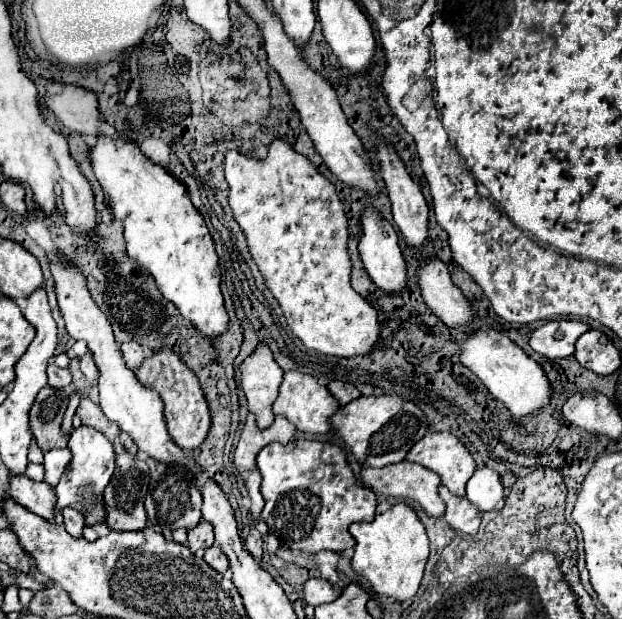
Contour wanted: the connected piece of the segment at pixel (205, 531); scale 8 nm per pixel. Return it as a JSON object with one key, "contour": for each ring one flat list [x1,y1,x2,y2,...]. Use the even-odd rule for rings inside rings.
{"contour":[[201,521,197,527,189,531,189,549,197,553,199,549,207,549,213,545,213,527,207,521]]}

